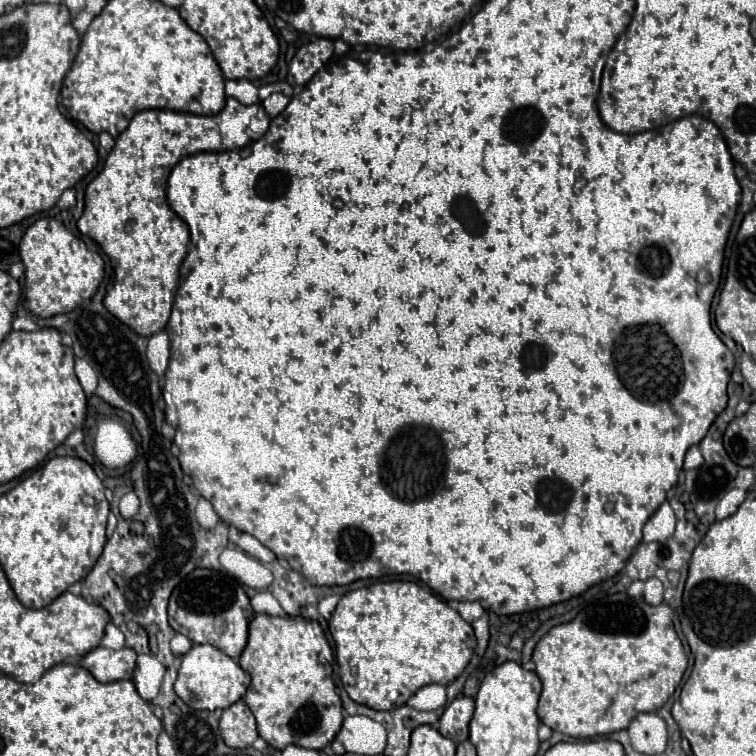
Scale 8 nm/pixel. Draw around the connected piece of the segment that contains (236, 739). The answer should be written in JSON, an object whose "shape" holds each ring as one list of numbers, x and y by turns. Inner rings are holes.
{"shape":[[239,700,223,710,219,730,221,730,225,744,231,748,239,748,239,750,251,746,259,738,257,726,255,726,255,716,251,714,251,710,247,708,247,704,243,700]]}

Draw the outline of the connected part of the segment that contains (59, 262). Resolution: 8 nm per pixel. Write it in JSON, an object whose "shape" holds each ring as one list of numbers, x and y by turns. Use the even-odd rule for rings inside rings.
{"shape":[[41,218,21,238,19,254,25,264,25,300,23,306,41,318,49,318,55,314,71,312,81,302,89,300,103,276,105,276,105,262,103,258,89,250,85,242,73,236,63,222,55,218]]}

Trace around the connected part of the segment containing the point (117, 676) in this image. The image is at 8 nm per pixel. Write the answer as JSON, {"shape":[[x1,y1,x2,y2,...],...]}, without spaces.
{"shape":[[97,646,89,650,79,664,87,668,99,682,131,680,131,672,135,670,135,656,137,654,131,648,111,650]]}

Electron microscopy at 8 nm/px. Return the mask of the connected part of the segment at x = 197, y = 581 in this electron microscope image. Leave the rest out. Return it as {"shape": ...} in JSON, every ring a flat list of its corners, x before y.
{"shape":[[197,568,187,574,169,598,169,624,175,632,185,634,195,644,213,644,229,658,237,660,247,644,247,628,253,616,247,594,237,580,223,570]]}

